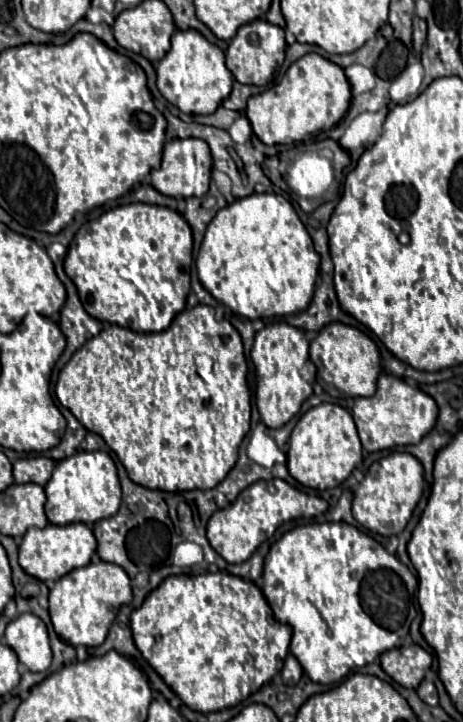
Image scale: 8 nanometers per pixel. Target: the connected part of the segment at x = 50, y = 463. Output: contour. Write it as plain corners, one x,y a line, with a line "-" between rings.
27,457
27,459
17,459
13,463
13,477
15,483
37,483
45,485
53,473
55,461
47,457

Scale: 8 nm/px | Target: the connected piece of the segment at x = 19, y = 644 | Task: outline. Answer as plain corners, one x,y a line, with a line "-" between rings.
23,613
13,619
7,625
5,641
29,671
39,673
51,665
47,627
37,615

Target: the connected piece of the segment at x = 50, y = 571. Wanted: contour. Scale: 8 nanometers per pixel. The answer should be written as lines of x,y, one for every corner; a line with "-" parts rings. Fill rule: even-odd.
49,523
45,529
29,529
23,535
23,543
19,547
19,565
27,575
39,581
57,581
69,571
85,567
91,561
95,547
95,535
85,523
71,523
63,527

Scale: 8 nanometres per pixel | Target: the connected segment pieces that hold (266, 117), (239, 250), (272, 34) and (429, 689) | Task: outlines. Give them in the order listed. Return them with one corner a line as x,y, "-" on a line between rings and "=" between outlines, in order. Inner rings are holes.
307,53
287,69
281,83
247,101
245,117
259,141
265,145
287,145
331,129
347,113
349,101
351,85
343,69
317,53
=
253,193
237,199
231,205
217,211
205,231
197,263
201,285
233,313
247,319
285,317
307,309
315,291
315,279
319,273
320,256
313,249
313,241
297,217
293,205
275,193
=
257,19
253,23
243,25
237,35
229,41
229,49
227,49
227,69
235,75
235,79
239,83
245,85
269,85
269,81
273,81
275,71
283,65
285,59
285,31
277,25
271,25
265,19
=
423,681
419,687
417,687
417,695
421,697
421,701
425,701
427,705
437,705
439,699
437,699
437,689
431,681

